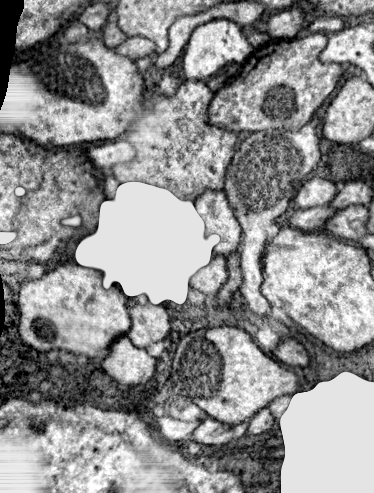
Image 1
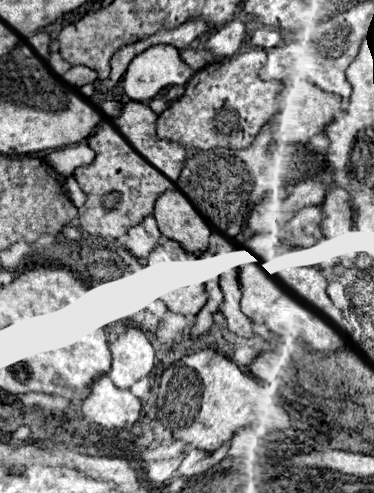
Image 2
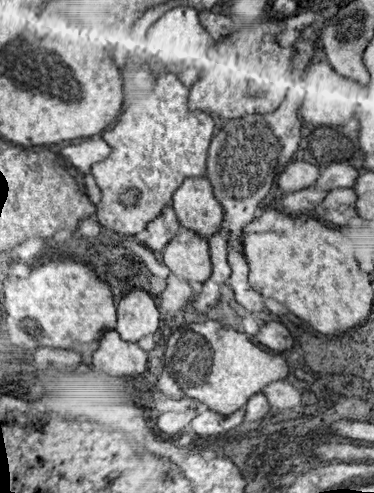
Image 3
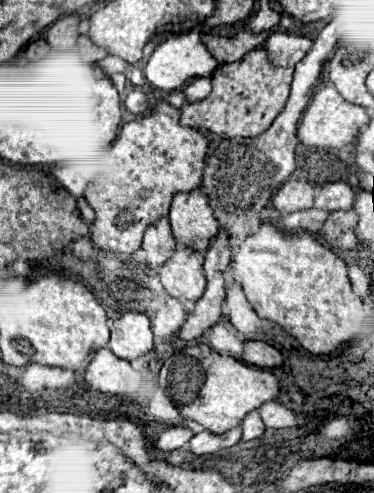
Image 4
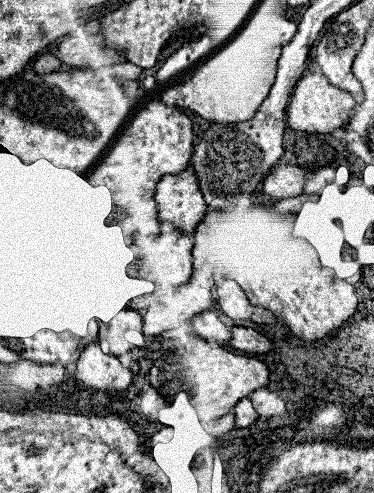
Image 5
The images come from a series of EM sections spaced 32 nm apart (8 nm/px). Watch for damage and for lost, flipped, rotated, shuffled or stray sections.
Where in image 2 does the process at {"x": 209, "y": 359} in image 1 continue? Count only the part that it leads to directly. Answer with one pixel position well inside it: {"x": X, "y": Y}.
{"x": 203, "y": 396}

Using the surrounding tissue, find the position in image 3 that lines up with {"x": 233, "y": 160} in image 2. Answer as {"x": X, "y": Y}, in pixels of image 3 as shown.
{"x": 261, "y": 126}

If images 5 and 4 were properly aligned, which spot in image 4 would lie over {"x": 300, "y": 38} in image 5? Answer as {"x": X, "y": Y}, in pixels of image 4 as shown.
{"x": 314, "y": 55}

